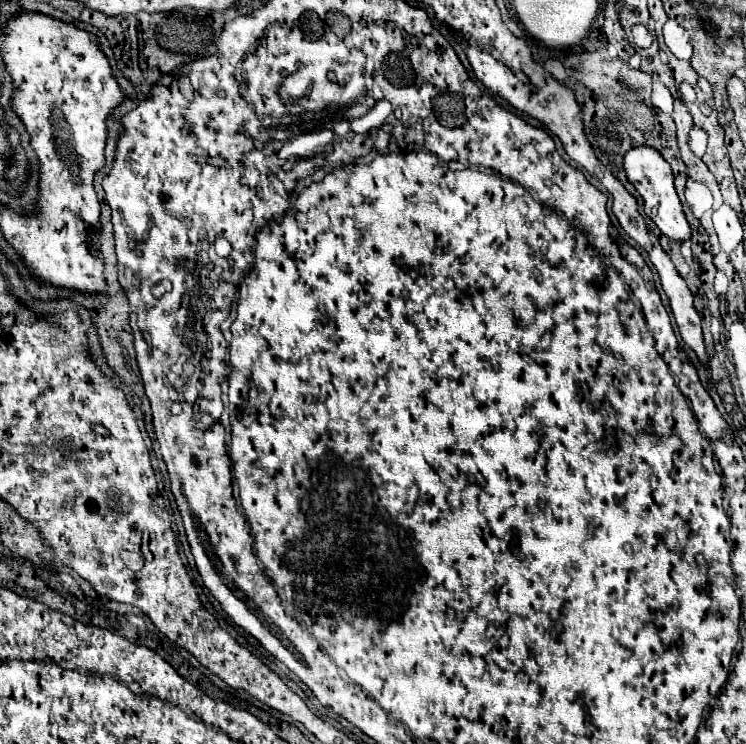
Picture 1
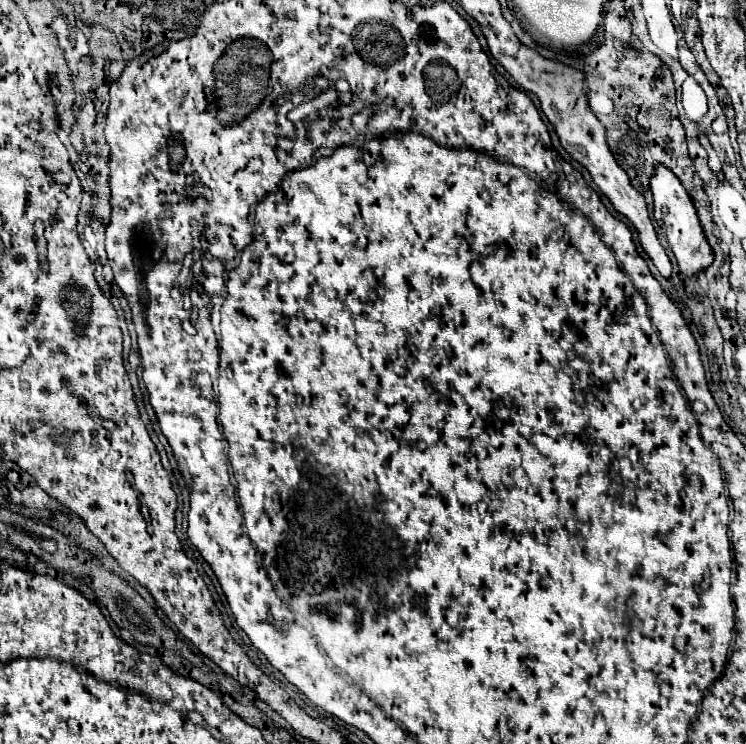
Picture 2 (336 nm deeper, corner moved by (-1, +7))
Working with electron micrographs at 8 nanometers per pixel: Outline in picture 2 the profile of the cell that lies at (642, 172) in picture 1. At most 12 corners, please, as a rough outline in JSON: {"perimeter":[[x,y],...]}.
{"perimeter":[[655,165],[655,221],[679,271],[693,277],[713,263],[693,199]]}

